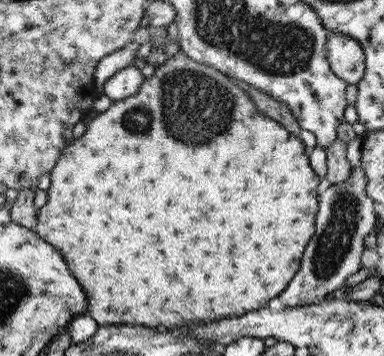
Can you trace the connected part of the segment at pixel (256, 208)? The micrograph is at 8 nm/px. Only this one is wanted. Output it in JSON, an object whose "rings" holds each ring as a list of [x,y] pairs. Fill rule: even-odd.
{"rings":[[[183,52],[177,53],[157,67],[152,77],[147,77],[139,91],[122,101],[113,102],[111,107],[93,117],[85,132],[75,138],[71,146],[65,147],[56,167],[51,173],[51,187],[43,207],[39,208],[33,230],[55,247],[65,251],[73,275],[85,283],[89,291],[88,315],[98,326],[119,323],[141,323],[147,327],[177,327],[191,323],[207,323],[223,317],[240,317],[250,311],[267,306],[267,301],[278,297],[302,265],[301,255],[305,245],[311,241],[315,231],[317,213],[317,185],[320,177],[311,169],[303,143],[293,133],[272,117],[255,115],[256,103],[223,72],[189,59]]]}

